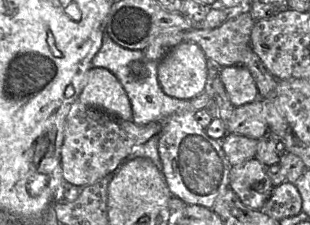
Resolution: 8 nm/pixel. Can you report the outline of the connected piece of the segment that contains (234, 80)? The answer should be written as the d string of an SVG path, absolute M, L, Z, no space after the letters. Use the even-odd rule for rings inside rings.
M244 65L221 68L219 77L234 107L251 103L260 98L256 82Z

